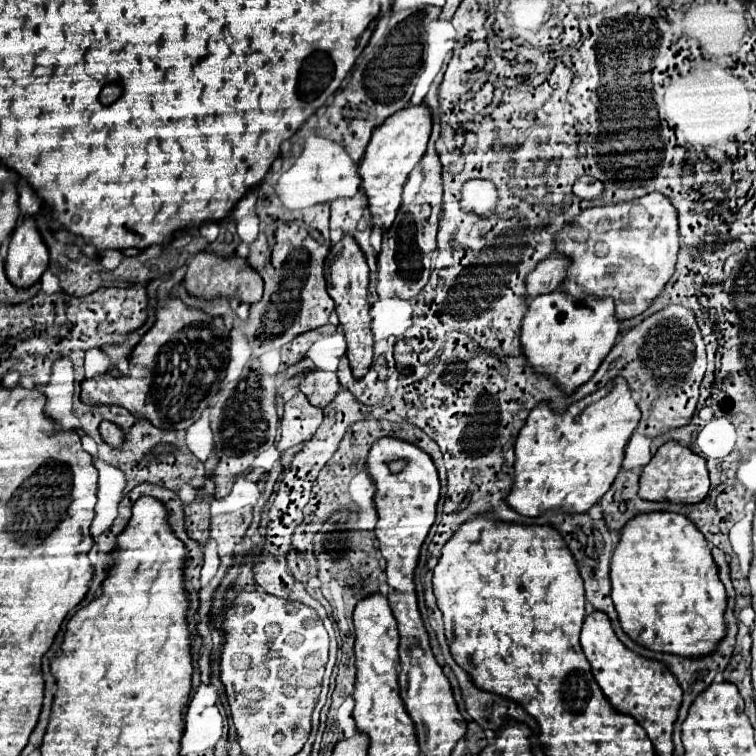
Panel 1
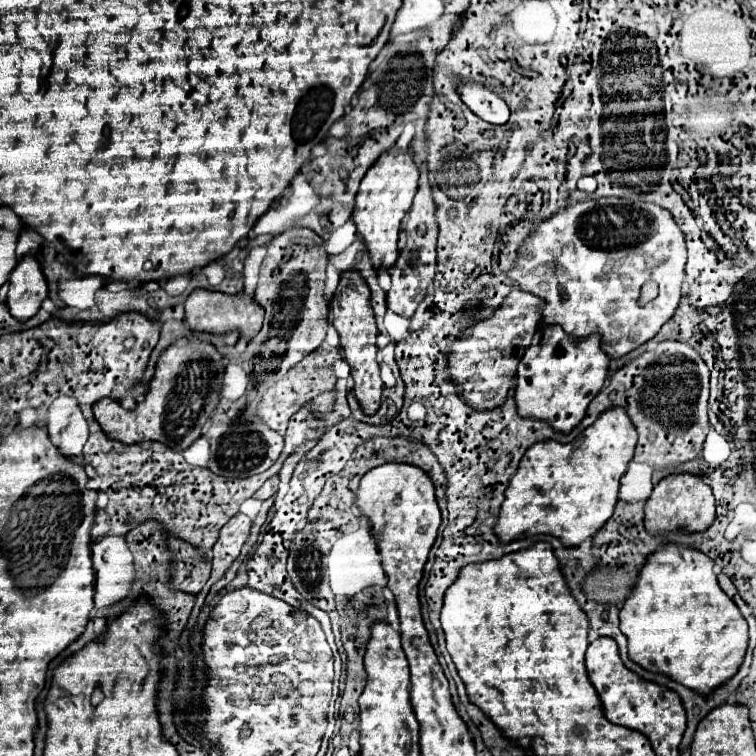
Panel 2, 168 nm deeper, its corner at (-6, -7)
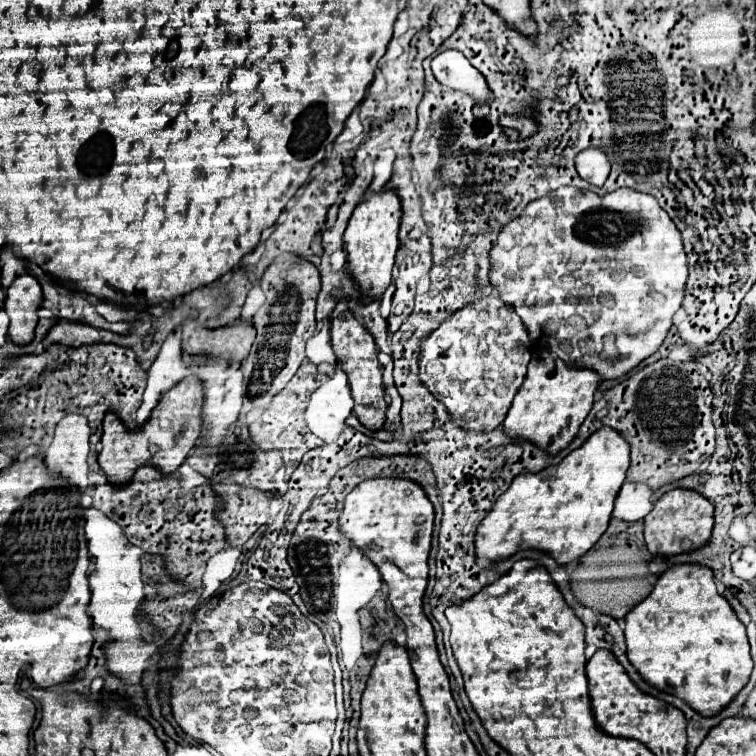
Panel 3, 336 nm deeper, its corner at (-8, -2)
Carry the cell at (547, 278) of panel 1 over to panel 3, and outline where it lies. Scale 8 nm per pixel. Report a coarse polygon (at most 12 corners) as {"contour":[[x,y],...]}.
{"contour":[[490,295],[422,341],[420,381],[460,427],[492,431],[532,343]]}

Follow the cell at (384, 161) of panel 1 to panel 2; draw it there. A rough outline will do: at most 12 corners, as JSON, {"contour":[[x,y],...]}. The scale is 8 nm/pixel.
{"contour":[[388,150],[366,172],[354,206],[374,270],[398,258],[398,230],[418,168]]}

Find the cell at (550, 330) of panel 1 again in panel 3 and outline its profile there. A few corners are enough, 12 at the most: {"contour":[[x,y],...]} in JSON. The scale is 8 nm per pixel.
{"contour":[[536,351],[502,425],[556,455],[600,379]]}

